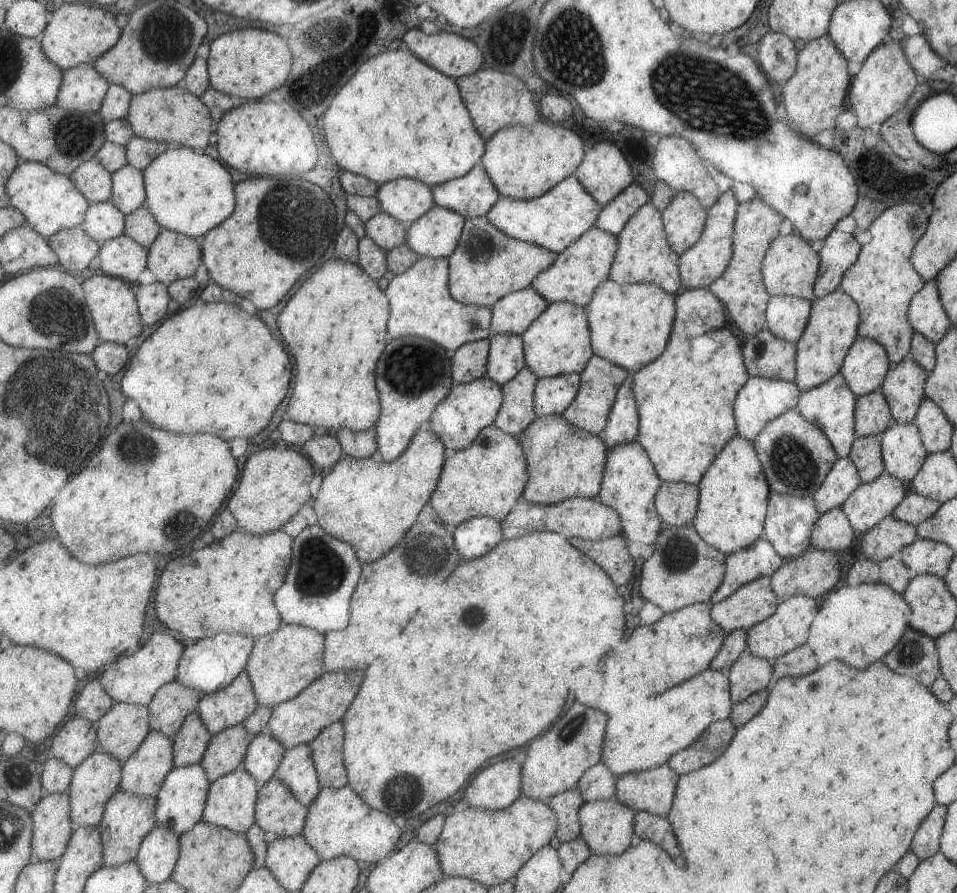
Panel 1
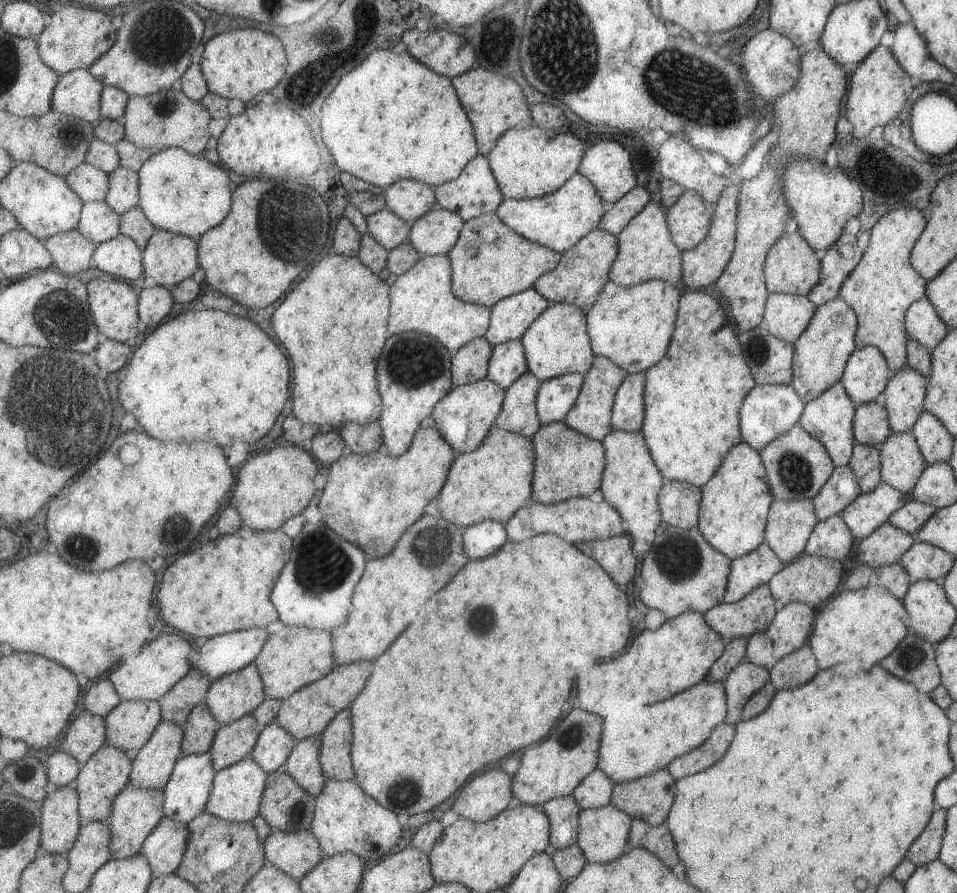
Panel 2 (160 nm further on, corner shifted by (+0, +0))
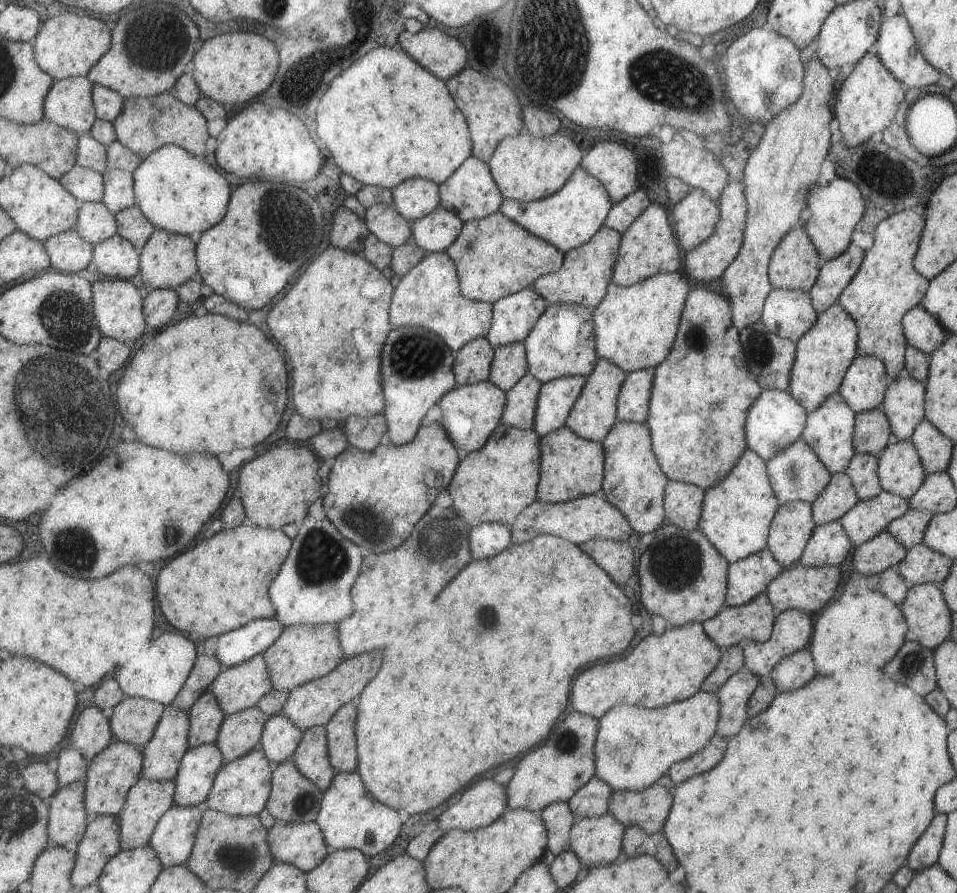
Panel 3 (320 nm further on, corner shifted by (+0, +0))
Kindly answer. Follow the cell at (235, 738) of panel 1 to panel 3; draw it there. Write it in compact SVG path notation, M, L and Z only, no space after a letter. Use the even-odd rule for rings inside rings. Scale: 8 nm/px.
M259 705L227 715L217 742L225 762L233 762L259 747L266 722L267 714Z

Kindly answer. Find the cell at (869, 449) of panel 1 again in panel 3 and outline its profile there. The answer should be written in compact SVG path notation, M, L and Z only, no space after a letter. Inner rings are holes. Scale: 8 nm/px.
M854 453L844 470L859 501L877 496L882 490L877 476L878 459L873 455Z

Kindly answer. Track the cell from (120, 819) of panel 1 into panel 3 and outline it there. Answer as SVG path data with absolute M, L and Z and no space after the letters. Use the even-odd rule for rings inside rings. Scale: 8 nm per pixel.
M142 777L137 784L134 784L134 787L129 791L126 807L119 814L122 824L123 849L133 850L150 844L159 821L176 804L175 795L176 781L151 780Z

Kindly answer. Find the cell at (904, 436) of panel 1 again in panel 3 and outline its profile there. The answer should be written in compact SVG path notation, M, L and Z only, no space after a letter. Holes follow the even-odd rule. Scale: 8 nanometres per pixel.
M909 439L886 446L877 454L877 476L883 491L908 500L915 494L926 472Z

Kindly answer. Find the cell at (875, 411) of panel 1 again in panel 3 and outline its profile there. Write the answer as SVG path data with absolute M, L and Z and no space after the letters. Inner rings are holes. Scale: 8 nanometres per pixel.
M880 408L854 414L852 445L855 453L877 457L877 454L887 446L891 433L888 417Z

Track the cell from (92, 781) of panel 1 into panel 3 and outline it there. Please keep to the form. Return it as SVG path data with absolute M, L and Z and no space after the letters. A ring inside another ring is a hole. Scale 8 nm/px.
M115 739L97 758L94 758L86 776L86 807L92 817L119 815L127 804L127 797L134 784L142 778L144 769L143 749L130 742Z

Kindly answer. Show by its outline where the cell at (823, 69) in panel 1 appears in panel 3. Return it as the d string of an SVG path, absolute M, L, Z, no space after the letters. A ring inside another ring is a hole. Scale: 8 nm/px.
M813 55L804 59L803 90L800 97L790 107L778 112L765 126L759 144L747 157L744 164L742 183L746 202L745 226L743 242L737 256L722 272L722 281L727 290L730 302L732 325L740 331L742 328L760 320L762 306L767 293L772 289L768 277L768 264L771 253L779 241L798 225L802 224L806 212L806 196L808 190L816 184L820 175L820 164L833 151L829 150L830 130L828 127L831 116L829 104L833 102L833 79L827 75L828 68Z

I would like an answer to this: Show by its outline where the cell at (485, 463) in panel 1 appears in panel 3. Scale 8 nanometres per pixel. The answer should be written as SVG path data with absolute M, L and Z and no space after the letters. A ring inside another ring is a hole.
M500 422L481 450L461 460L449 492L453 506L469 526L503 523L511 527L519 512L538 499L540 478L541 437L532 428L515 428Z

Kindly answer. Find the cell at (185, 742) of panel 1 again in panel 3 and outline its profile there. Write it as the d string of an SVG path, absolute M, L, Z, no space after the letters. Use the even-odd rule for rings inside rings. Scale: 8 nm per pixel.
M212 690L204 692L189 713L190 746L217 743L227 716L217 695Z

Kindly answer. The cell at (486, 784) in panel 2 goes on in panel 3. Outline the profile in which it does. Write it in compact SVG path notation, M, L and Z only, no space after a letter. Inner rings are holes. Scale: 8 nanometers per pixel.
M477 780L456 803L441 813L435 825L445 832L453 829L474 831L491 826L506 809L505 788L492 780Z

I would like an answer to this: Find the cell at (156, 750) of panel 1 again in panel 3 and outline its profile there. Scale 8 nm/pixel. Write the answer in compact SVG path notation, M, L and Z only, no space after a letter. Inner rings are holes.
M166 705L153 740L143 749L142 777L151 780L175 781L183 757L190 750L190 713Z

